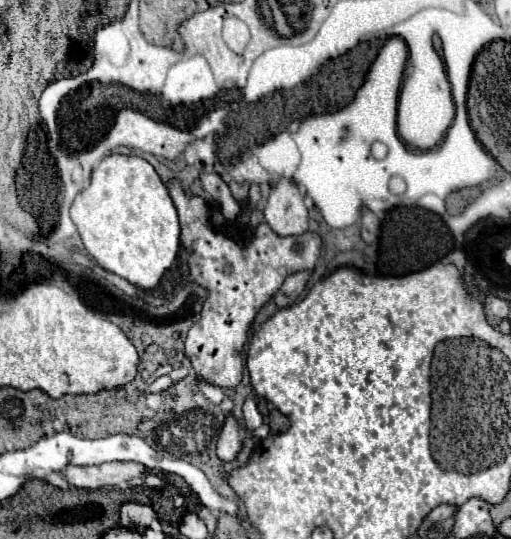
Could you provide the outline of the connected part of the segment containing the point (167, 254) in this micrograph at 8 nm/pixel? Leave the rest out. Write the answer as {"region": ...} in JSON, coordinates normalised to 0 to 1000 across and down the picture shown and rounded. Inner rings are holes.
{"region":[[[219,286],[207,289],[180,319],[176,345],[164,349],[141,375],[137,401],[153,423],[164,460],[172,471],[207,501],[247,516],[270,534],[305,534],[317,508],[337,497],[348,456],[352,456],[352,412],[344,382],[297,312],[297,304],[274,289],[247,289],[247,286]]]}

